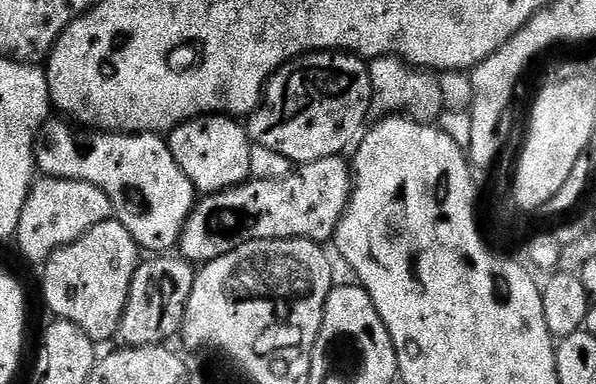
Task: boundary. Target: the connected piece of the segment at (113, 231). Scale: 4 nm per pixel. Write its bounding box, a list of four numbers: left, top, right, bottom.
[45,218,142,342]

